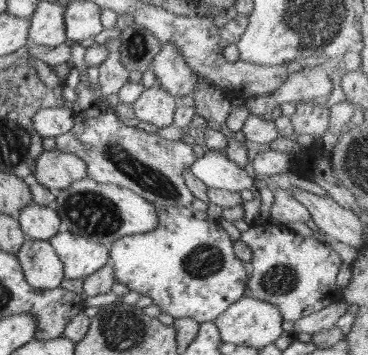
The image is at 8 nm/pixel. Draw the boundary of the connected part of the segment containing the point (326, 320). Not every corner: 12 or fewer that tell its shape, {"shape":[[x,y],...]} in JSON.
{"shape":[[342,299],[295,321],[294,334],[332,329],[348,307]]}

